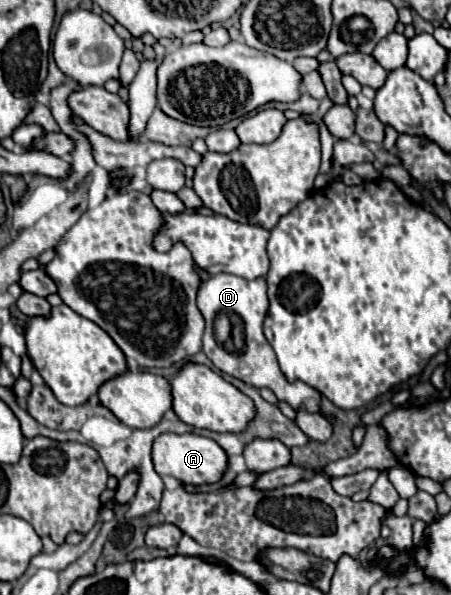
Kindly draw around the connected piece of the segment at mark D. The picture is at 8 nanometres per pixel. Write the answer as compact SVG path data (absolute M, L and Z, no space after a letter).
M216 274L200 286L198 308L206 318L204 354L212 360L212 364L220 372L230 374L258 390L270 388L278 396L278 400L290 404L294 410L306 410L306 412L320 410L320 398L322 398L320 392L302 382L290 384L282 376L274 350L262 334L262 322L268 310L264 278L244 280L234 274Z

